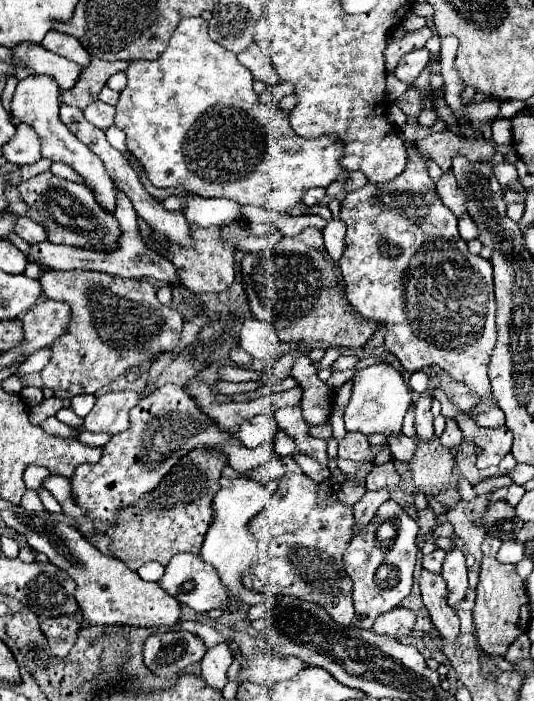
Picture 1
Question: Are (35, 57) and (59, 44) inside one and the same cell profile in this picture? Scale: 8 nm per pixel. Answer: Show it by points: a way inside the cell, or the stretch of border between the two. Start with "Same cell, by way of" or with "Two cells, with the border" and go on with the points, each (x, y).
Two cells, with the border (41, 45), (46, 50), (52, 51), (54, 54), (58, 54), (58, 56), (68, 58), (68, 60), (79, 64), (81, 67)

